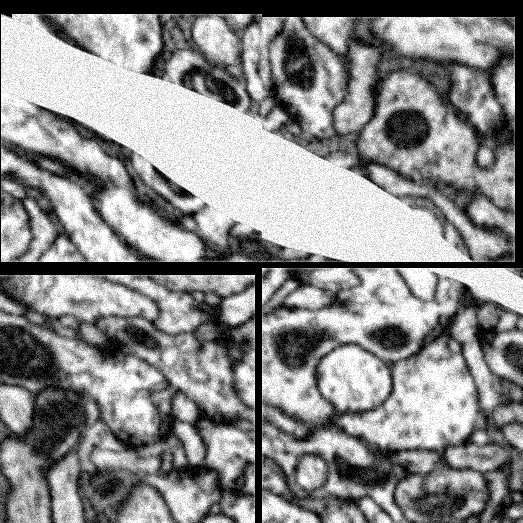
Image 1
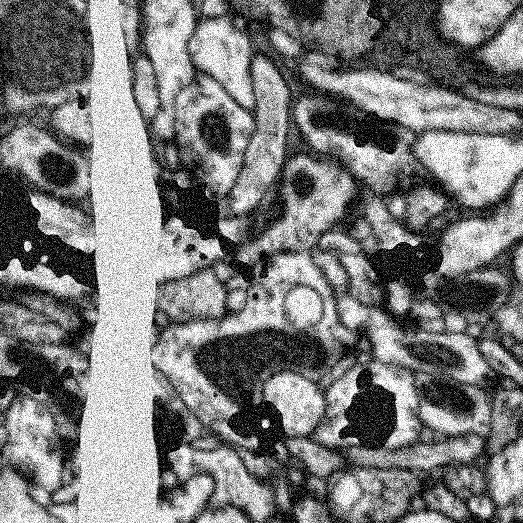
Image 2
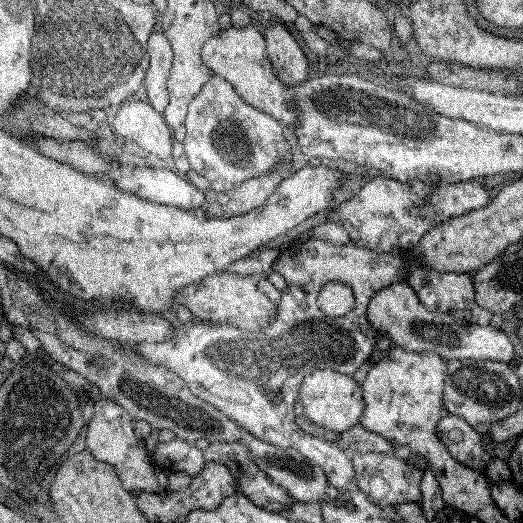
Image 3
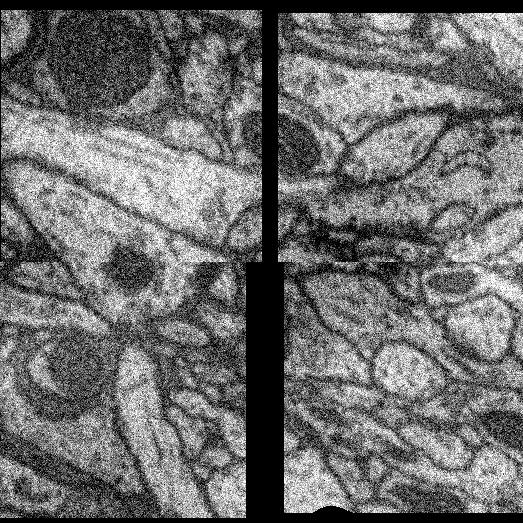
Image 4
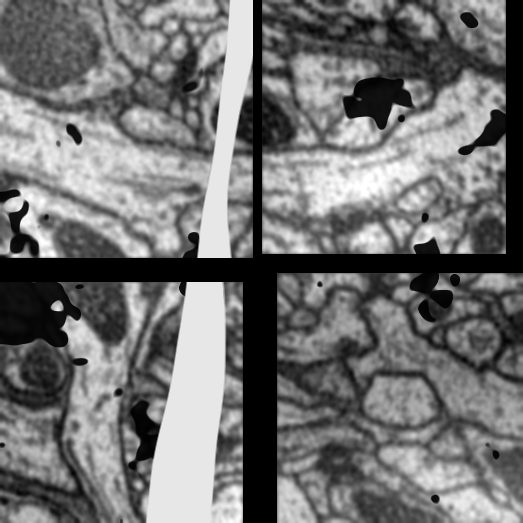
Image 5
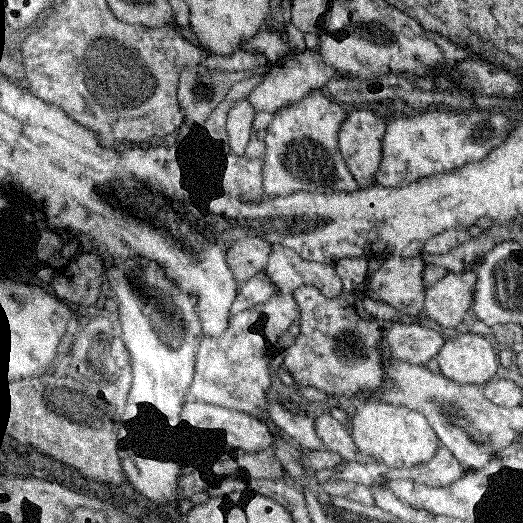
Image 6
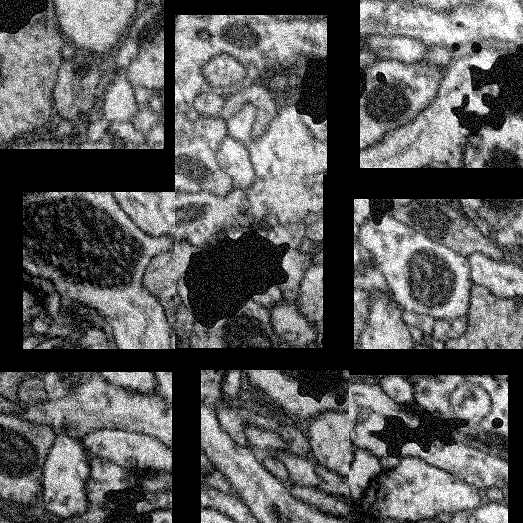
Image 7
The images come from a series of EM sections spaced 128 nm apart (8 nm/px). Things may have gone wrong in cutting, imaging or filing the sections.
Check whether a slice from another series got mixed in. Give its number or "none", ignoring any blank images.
none

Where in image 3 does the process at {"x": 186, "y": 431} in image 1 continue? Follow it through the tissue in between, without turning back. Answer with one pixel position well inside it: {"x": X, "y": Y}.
{"x": 178, "y": 481}

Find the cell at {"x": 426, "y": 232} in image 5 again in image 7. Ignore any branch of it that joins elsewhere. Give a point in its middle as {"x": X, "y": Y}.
{"x": 318, "y": 287}

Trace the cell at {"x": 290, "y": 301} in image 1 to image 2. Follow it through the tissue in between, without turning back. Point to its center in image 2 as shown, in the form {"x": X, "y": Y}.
{"x": 236, "y": 301}

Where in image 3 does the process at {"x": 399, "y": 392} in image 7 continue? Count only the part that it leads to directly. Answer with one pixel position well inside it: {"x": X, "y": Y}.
{"x": 482, "y": 392}

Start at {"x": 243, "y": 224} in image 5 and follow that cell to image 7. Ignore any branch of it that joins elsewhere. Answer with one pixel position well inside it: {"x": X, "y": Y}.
{"x": 164, "y": 278}

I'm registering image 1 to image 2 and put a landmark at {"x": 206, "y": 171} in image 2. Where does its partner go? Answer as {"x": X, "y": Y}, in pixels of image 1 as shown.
{"x": 289, "y": 110}

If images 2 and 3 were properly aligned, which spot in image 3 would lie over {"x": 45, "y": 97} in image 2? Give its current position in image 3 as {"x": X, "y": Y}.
{"x": 98, "y": 93}

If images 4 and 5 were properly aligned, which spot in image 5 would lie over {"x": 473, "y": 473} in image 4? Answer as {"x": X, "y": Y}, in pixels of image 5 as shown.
{"x": 454, "y": 498}

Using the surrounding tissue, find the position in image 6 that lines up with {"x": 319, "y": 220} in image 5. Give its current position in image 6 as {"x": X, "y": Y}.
{"x": 350, "y": 262}

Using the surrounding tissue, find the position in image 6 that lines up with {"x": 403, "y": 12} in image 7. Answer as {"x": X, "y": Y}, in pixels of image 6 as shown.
{"x": 511, "y": 46}

